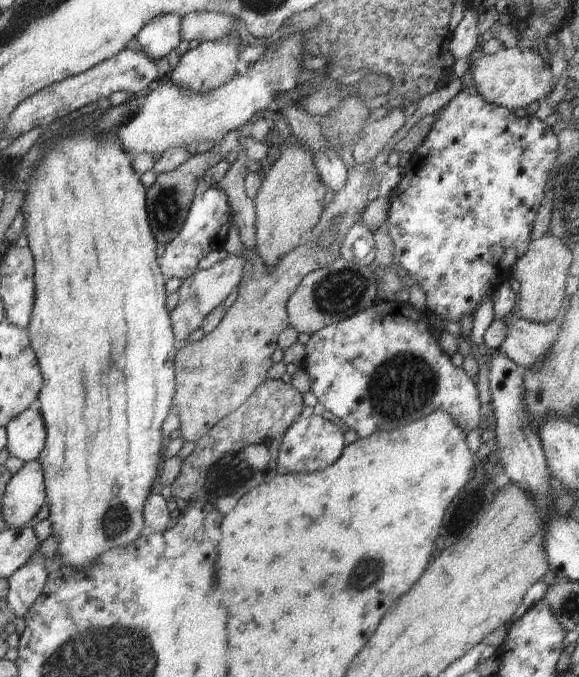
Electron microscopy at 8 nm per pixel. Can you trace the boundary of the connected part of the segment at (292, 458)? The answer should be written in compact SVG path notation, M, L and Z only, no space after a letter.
M320 415L299 418L285 433L277 456L277 474L313 473L332 466L343 454L344 435L339 429L338 422L328 421Z

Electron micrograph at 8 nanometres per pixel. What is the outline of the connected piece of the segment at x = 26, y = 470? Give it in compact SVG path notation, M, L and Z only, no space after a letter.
M39 461L25 462L5 486L1 506L8 527L23 527L48 502L43 470Z

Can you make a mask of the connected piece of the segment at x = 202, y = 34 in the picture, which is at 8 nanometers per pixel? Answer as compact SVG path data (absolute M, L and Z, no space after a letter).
M212 11L184 15L181 22L181 38L184 41L217 41L237 31L236 19L226 13Z

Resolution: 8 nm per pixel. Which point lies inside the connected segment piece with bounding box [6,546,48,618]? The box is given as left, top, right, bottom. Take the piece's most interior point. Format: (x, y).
(25, 585)

